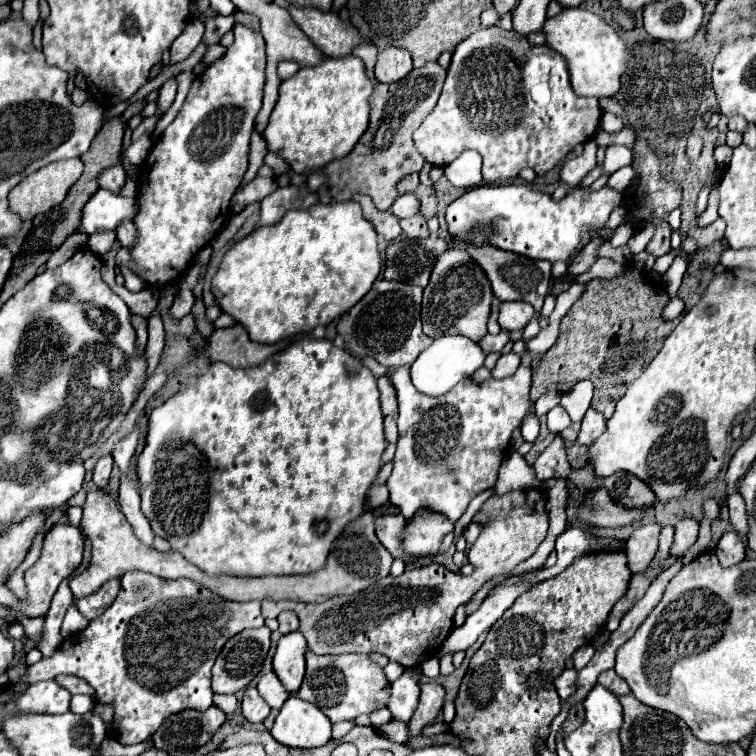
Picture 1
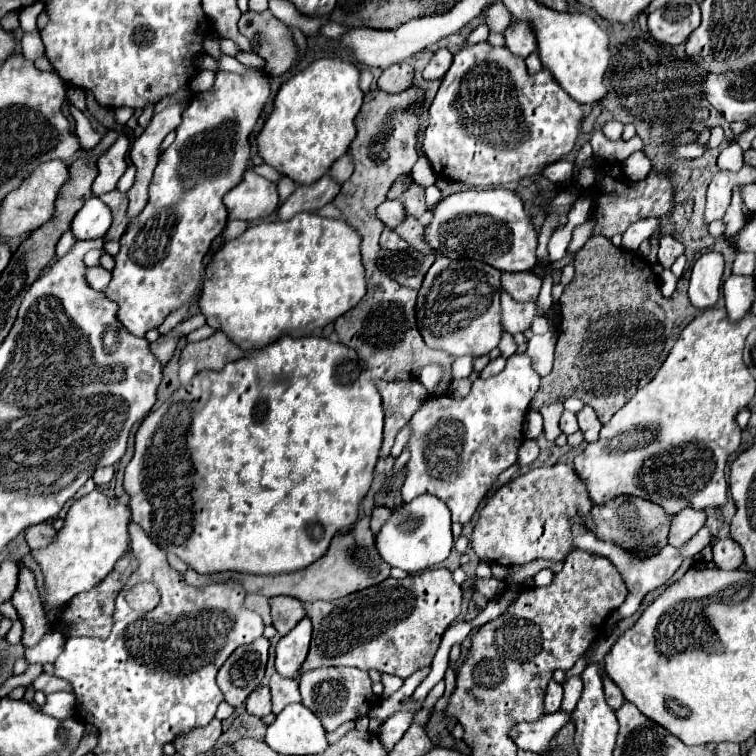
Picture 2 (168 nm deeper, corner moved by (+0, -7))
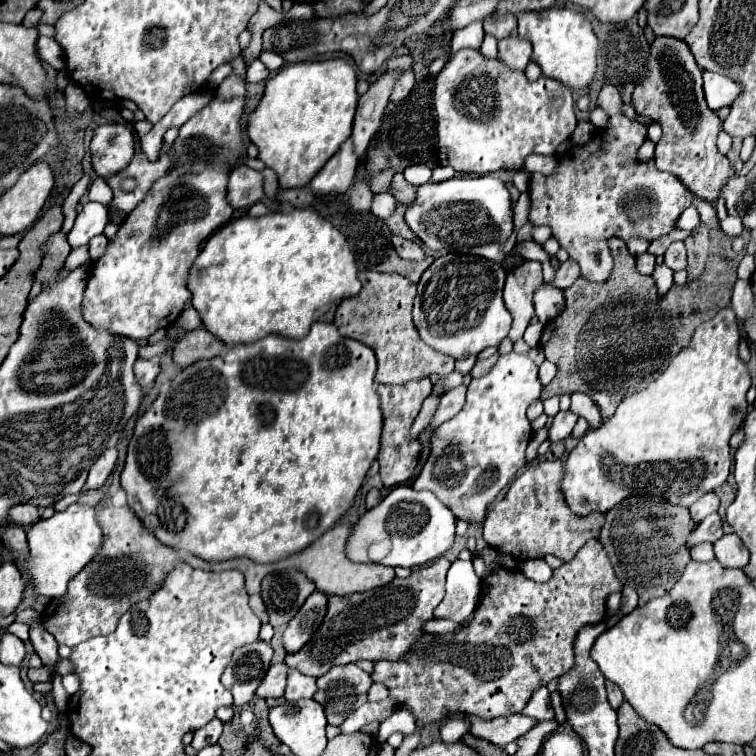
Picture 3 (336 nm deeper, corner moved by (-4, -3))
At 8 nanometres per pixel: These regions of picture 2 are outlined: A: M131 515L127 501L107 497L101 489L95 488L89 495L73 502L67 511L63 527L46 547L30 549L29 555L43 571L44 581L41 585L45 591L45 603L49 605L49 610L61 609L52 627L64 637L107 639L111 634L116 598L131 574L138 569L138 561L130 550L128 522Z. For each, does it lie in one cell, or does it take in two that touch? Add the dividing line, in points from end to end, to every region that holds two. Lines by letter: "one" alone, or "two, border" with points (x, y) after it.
A: two, border (129, 550), (114, 563), (111, 570), (97, 584), (75, 594), (60, 608)

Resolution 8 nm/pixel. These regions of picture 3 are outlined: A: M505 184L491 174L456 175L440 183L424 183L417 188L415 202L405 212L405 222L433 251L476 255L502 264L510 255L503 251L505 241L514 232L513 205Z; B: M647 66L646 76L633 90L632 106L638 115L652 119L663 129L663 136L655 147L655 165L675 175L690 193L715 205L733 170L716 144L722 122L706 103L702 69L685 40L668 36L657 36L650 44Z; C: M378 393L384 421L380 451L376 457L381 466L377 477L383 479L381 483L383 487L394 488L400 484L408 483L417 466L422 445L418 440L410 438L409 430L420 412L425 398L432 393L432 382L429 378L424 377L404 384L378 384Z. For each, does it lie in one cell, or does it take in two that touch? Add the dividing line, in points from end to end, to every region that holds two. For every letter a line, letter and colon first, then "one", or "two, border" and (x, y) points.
A: one
B: one
C: one

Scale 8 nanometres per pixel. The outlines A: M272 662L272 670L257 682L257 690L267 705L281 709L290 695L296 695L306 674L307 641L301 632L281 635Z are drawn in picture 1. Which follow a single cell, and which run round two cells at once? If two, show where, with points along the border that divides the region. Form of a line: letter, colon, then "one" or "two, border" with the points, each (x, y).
A: two, border (273, 670), (280, 683), (289, 695)

